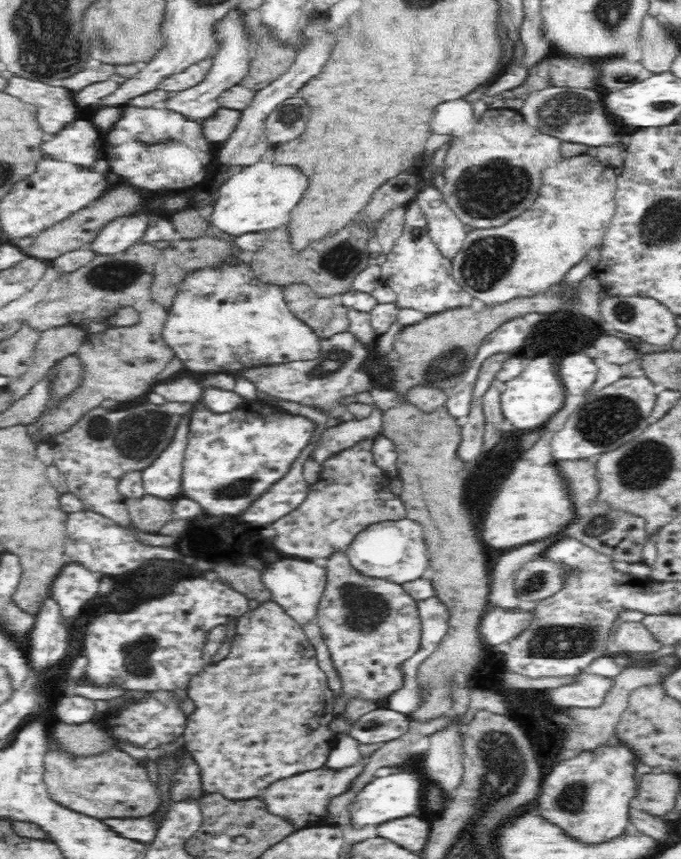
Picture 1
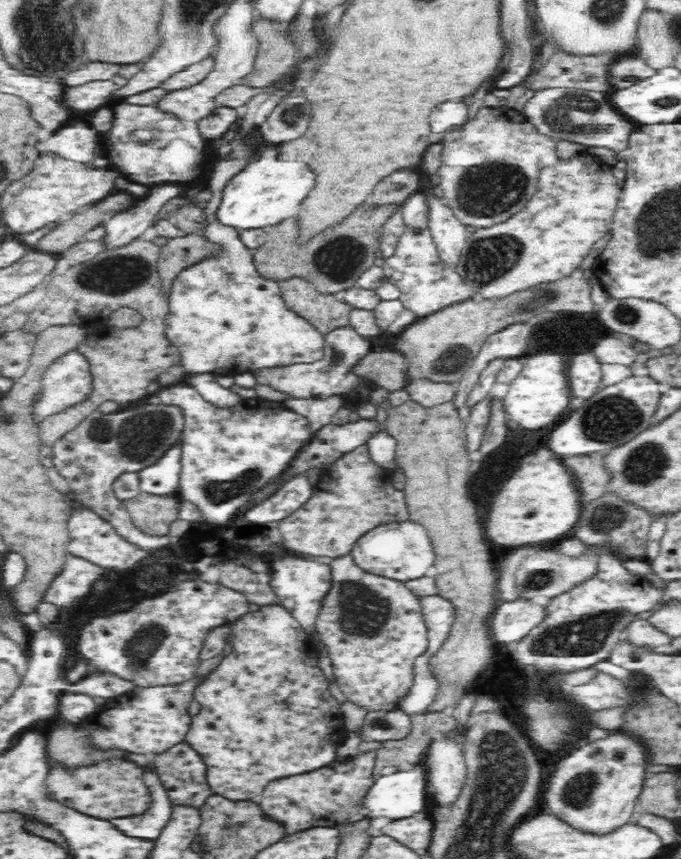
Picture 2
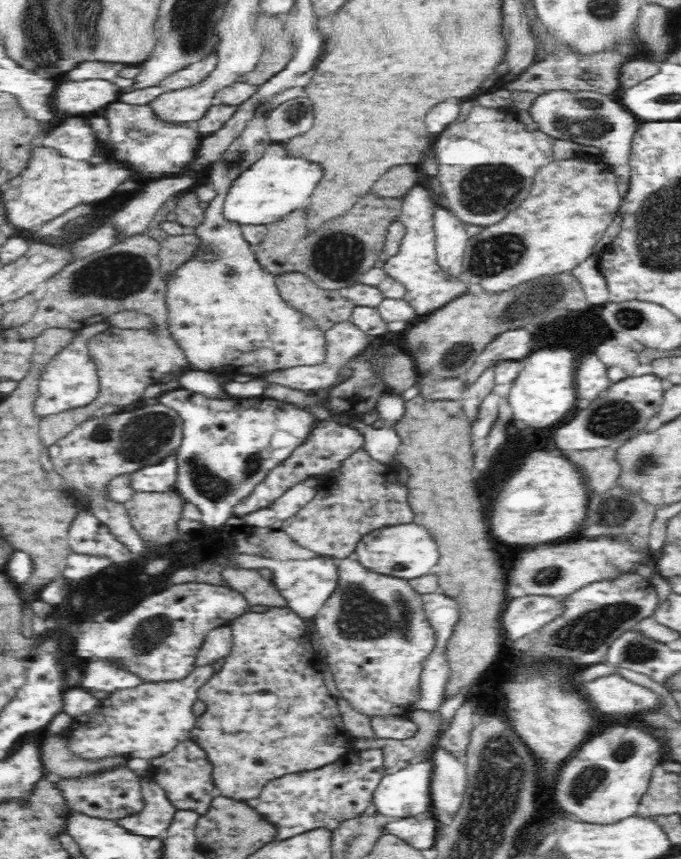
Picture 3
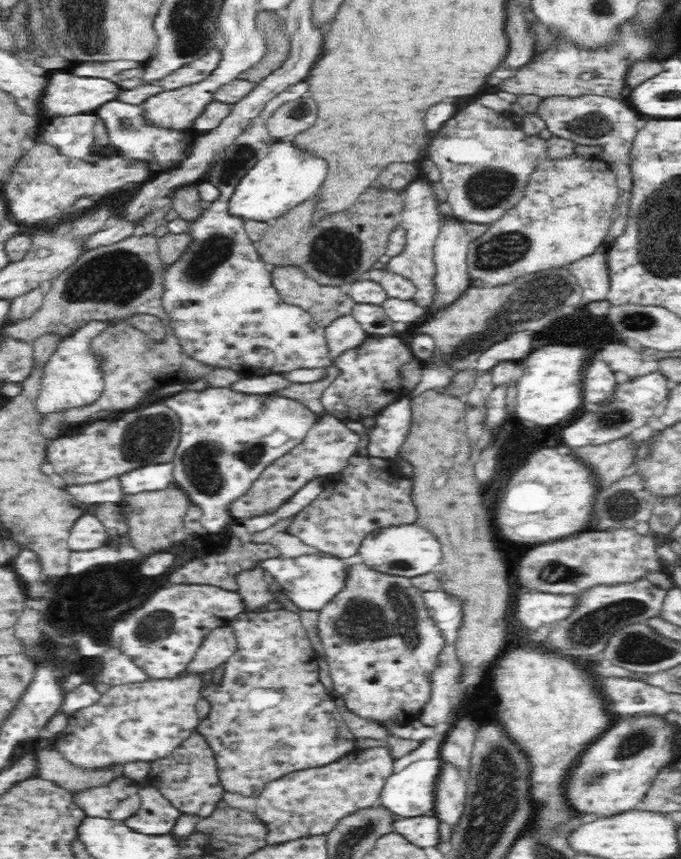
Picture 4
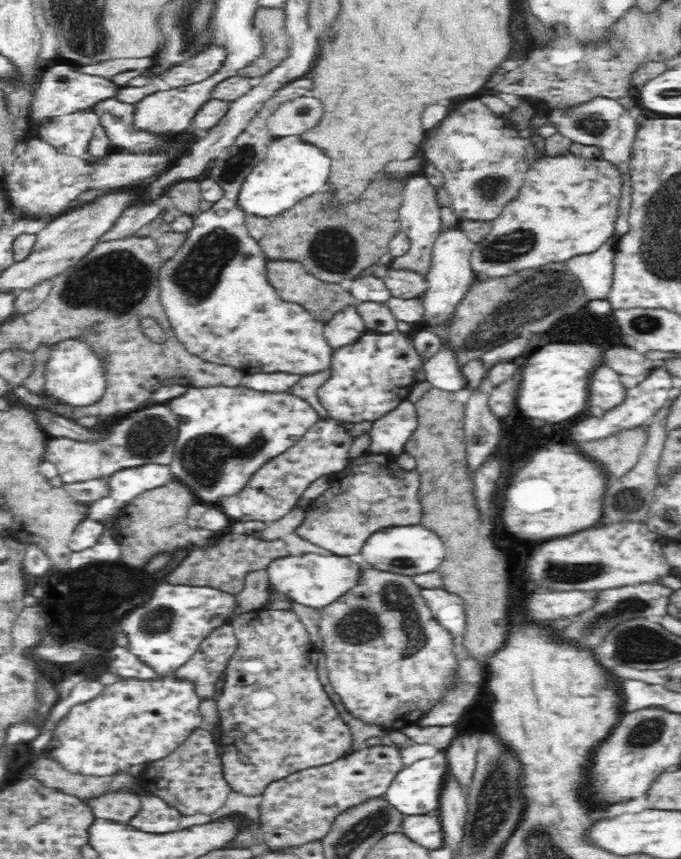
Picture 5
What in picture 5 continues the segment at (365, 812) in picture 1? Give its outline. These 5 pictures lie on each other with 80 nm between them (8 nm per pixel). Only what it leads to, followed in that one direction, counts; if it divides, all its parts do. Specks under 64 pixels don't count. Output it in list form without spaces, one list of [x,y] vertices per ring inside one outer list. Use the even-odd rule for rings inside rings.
[[[442,752],[440,754],[436,753],[434,758],[420,759],[408,767],[401,768],[382,797],[391,807],[394,807],[404,816],[430,814],[438,808],[439,792],[448,774],[444,754]]]

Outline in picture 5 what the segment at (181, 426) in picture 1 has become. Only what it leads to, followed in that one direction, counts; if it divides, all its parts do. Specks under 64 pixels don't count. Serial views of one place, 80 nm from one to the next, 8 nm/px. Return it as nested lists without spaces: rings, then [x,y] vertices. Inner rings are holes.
[[[148,464],[132,467],[110,476],[110,496],[87,504],[88,516],[102,521],[119,515],[120,509],[138,493],[164,486],[174,480],[169,465]]]

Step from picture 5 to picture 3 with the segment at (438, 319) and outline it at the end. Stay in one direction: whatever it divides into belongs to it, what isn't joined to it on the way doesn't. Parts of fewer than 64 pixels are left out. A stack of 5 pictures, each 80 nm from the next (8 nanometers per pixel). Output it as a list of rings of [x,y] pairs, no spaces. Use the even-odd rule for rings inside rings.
[[[436,203],[433,208],[432,227],[438,264],[442,265],[442,270],[448,272],[448,278],[460,276],[462,259],[469,241],[467,225],[458,220],[450,209]]]

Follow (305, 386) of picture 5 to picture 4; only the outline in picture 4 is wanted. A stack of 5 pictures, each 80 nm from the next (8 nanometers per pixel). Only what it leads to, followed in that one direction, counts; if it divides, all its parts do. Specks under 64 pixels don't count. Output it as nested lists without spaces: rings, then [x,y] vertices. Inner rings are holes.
[[[320,380],[314,384],[289,384],[280,390],[275,390],[272,394],[297,400],[302,406],[309,408],[310,411],[320,417],[326,414],[324,406],[321,404],[321,395],[328,387],[329,381]]]

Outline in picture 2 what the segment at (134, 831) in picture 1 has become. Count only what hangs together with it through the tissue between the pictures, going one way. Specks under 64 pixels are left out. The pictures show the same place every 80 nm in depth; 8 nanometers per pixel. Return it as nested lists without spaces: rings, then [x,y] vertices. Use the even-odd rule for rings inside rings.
[[[150,760],[145,767],[144,781],[152,793],[152,806],[138,816],[113,818],[109,820],[124,836],[155,841],[160,831],[166,826],[172,804],[166,789],[158,777],[158,769]]]

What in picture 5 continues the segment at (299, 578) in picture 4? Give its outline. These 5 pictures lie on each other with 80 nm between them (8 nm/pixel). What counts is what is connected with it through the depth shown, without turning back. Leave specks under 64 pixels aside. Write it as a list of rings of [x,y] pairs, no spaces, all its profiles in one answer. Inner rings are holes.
[[[289,554],[280,560],[272,560],[268,564],[269,586],[274,592],[288,596],[289,600],[321,610],[327,604],[333,603],[350,587],[353,587],[359,577],[361,566],[353,563],[348,557],[331,554]]]

